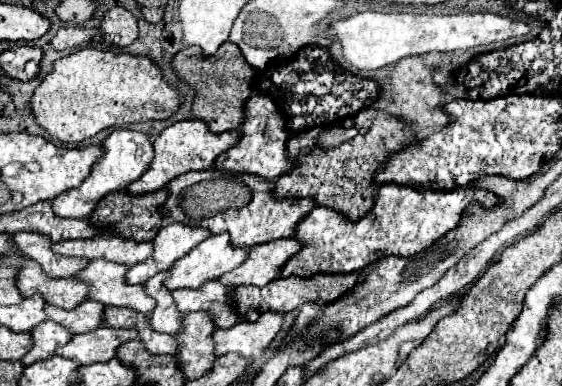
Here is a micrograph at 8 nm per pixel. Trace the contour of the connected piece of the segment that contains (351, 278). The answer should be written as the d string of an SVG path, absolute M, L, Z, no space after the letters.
M339 273L339 275L313 275L311 279L301 279L301 277L287 277L287 279L275 279L269 285L257 289L257 287L237 287L235 289L235 301L237 301L237 311L241 313L241 317L249 319L249 321L257 321L257 317L267 311L267 309L275 309L275 311L293 311L299 305L303 305L305 301L313 301L313 303L333 303L337 299L341 299L347 291L351 291L357 285L357 277L359 273Z

